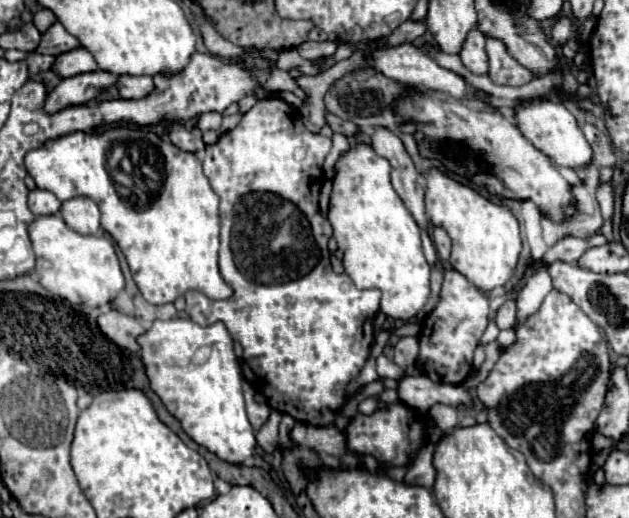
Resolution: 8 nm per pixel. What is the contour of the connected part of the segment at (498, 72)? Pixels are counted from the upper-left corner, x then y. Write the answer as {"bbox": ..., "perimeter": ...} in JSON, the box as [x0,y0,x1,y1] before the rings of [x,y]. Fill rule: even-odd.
{"bbox":[485,37,535,85],"perimeter":[[[487,37],[485,51],[489,55],[489,79],[495,85],[525,85],[531,79],[535,79],[533,71],[527,67],[521,67],[513,55],[509,55],[505,43],[499,39]]]}

